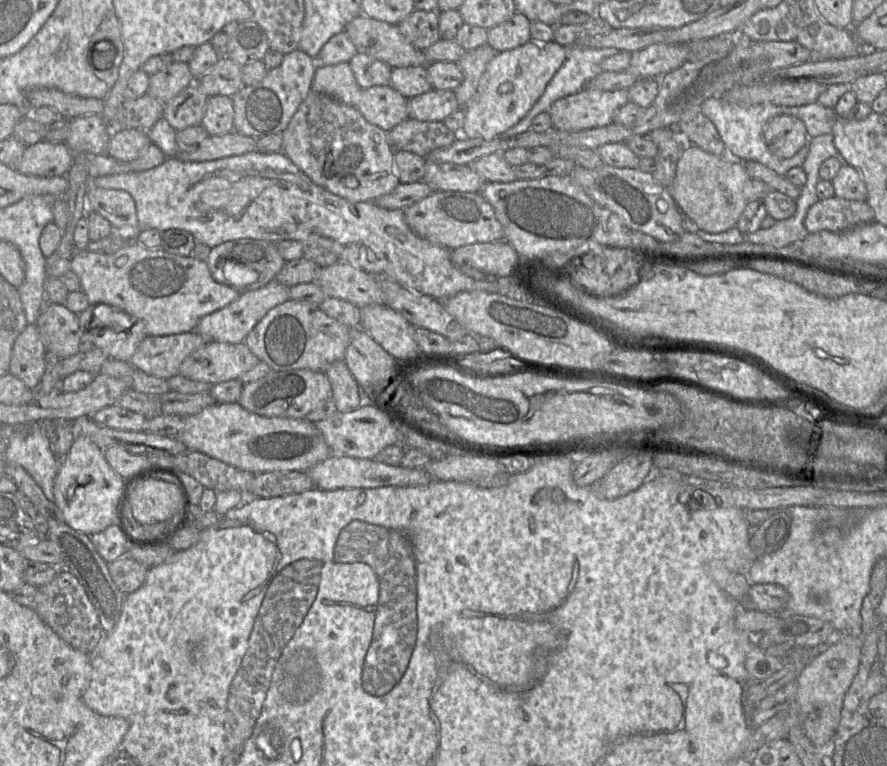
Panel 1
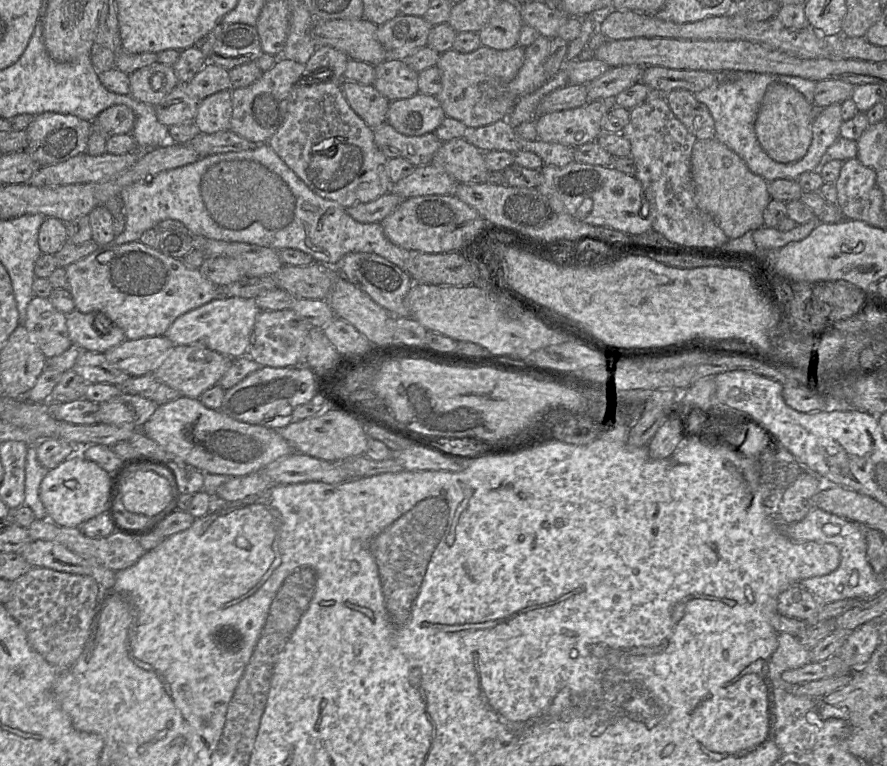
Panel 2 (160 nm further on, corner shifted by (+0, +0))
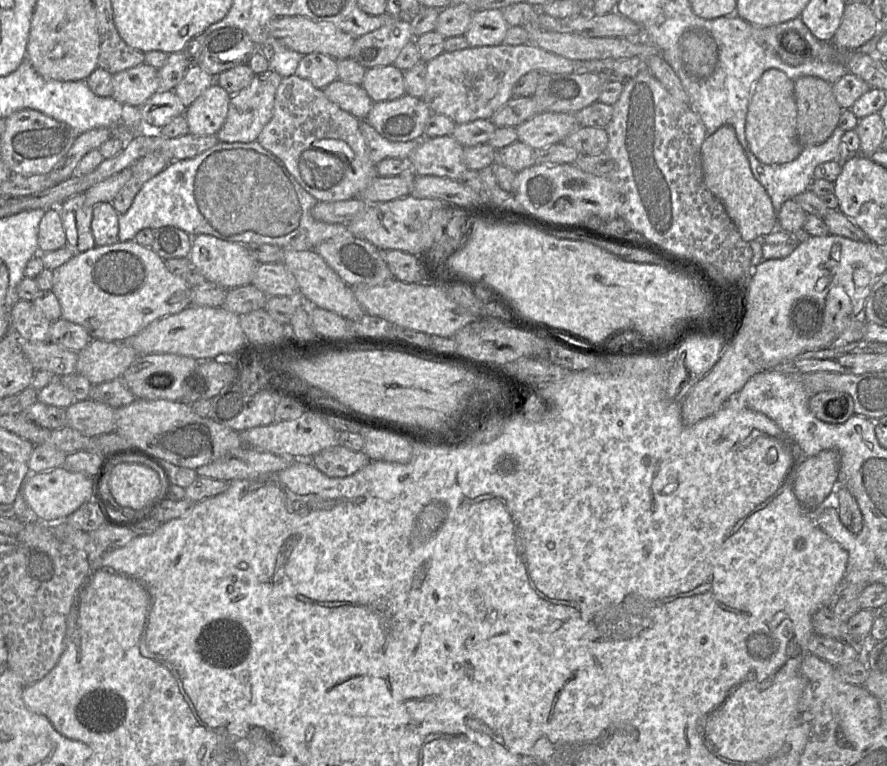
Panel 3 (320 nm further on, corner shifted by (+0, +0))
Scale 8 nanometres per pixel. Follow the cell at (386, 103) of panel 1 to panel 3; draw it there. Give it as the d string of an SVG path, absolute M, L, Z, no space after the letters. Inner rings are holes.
M339 79L323 91L331 102L359 120L365 120L374 103L361 85L345 83Z

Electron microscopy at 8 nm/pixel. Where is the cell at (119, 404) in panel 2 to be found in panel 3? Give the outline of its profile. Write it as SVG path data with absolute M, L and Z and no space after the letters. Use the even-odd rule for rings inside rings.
M91 399L75 401L66 408L68 426L90 437L115 432L115 411Z

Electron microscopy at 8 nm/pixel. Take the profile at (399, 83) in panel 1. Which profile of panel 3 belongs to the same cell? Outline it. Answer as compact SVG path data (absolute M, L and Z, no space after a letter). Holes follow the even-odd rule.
M395 65L367 69L361 86L373 102L395 100L406 94L404 72Z

